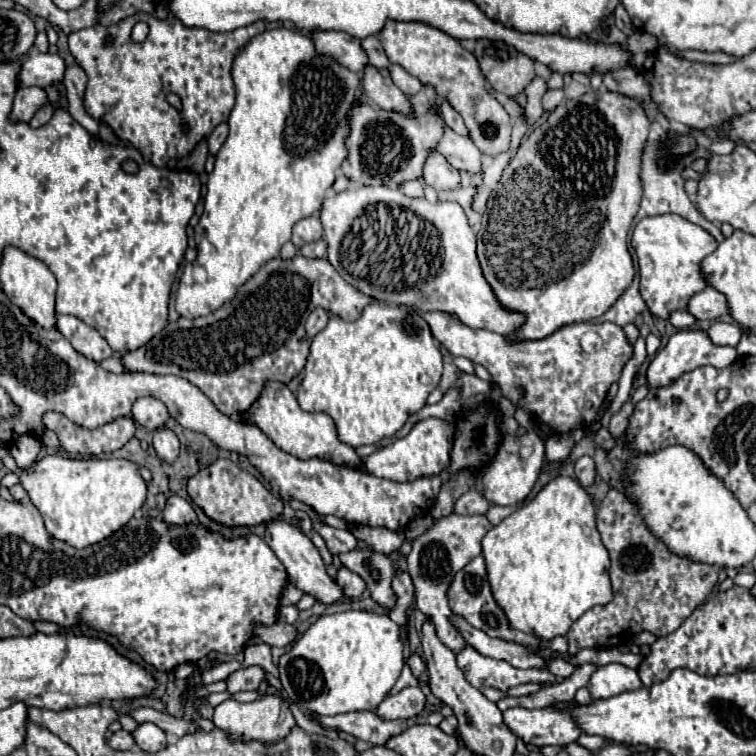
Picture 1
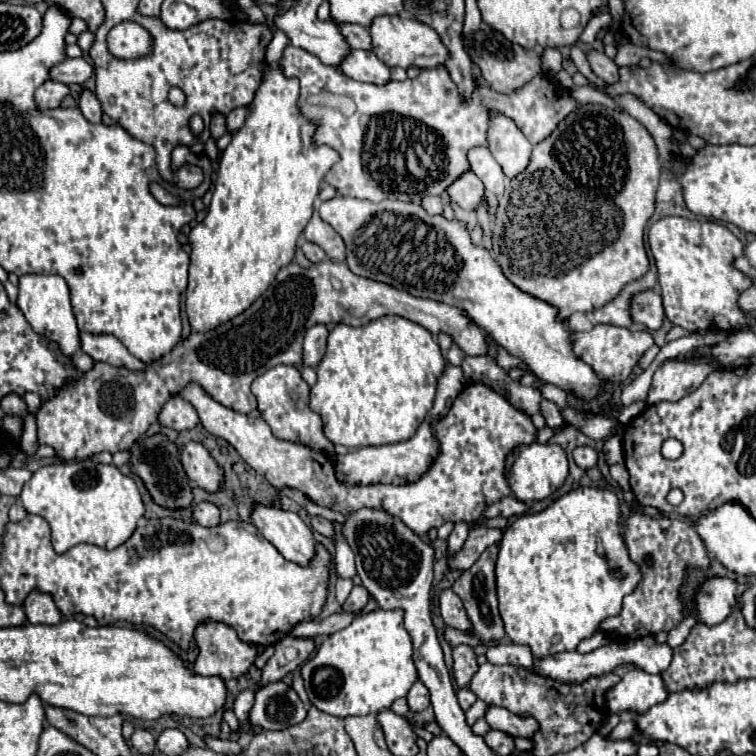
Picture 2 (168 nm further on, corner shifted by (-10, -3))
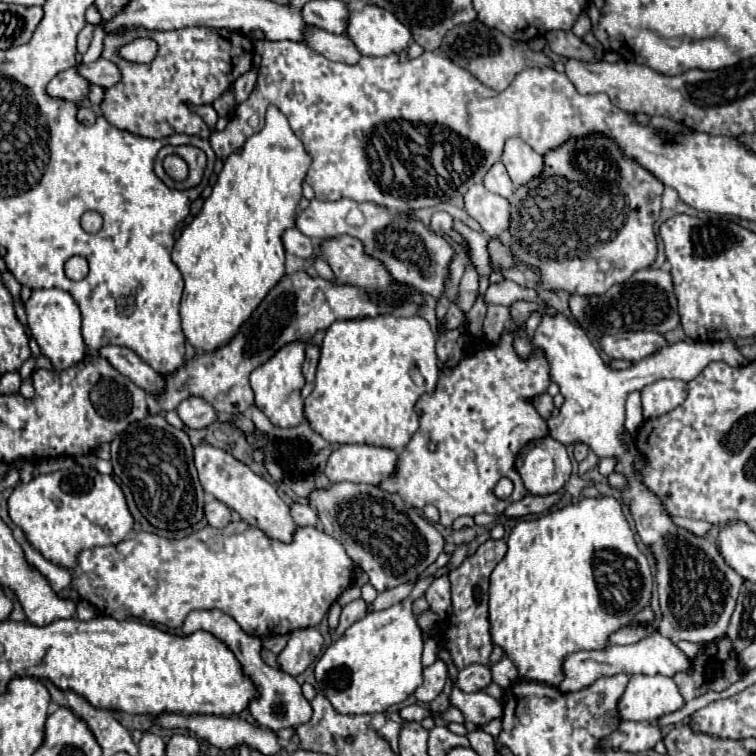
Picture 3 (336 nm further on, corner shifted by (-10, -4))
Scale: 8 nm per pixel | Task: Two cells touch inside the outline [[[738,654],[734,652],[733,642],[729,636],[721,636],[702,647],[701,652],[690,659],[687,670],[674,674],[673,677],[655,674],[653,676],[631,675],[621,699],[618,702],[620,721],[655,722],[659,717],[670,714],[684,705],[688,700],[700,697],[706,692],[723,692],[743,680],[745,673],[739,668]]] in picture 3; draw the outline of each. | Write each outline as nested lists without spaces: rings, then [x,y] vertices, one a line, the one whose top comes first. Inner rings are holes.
[[[721,636],[716,638],[713,642],[708,642],[702,647],[701,652],[690,659],[690,665],[687,670],[680,671],[674,674],[672,677],[675,682],[677,689],[683,696],[684,700],[693,700],[693,698],[700,697],[706,692],[723,692],[735,684],[743,680],[745,673],[739,668],[738,654],[734,652],[733,642],[729,636]]]
[[[631,675],[618,702],[620,721],[655,722],[684,705],[686,700],[672,677]]]

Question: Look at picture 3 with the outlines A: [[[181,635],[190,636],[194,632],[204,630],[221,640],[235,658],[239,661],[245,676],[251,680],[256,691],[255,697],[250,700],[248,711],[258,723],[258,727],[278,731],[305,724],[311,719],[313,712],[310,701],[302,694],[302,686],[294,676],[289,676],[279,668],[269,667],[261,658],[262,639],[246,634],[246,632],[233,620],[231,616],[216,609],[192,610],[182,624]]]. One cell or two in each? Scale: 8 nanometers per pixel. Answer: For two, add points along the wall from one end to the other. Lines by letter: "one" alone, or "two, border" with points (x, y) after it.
A: one

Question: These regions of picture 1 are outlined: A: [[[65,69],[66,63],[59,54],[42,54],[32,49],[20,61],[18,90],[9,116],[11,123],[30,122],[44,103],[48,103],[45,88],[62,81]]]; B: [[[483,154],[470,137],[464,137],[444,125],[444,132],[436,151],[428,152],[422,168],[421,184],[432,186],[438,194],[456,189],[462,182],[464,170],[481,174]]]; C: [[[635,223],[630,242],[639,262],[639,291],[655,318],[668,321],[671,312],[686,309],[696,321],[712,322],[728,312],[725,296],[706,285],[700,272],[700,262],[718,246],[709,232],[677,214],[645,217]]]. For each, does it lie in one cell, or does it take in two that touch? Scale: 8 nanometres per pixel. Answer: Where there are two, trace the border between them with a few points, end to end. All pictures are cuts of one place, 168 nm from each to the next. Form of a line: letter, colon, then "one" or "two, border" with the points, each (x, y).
A: two, border (18, 87), (34, 85), (44, 89)
B: two, border (436, 151), (449, 162), (461, 173)
C: two, border (706, 287), (697, 291), (686, 302), (686, 308)

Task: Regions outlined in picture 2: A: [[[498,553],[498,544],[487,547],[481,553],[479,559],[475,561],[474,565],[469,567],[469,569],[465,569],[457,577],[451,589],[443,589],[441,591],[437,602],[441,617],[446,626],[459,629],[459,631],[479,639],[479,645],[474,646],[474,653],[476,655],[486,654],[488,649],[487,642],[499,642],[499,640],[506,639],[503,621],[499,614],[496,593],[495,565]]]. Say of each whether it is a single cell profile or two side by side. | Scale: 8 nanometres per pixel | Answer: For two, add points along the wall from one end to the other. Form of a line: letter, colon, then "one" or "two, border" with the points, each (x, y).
A: two, border (452, 588), (452, 591), (460, 599), (471, 625), (468, 633)

